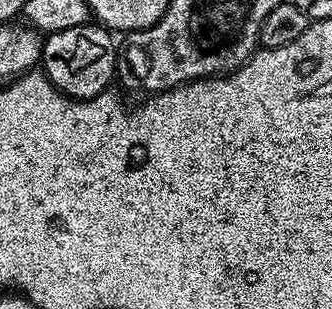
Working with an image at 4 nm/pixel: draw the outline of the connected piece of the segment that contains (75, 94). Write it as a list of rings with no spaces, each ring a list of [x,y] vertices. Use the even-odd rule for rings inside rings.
[[[91,22],[74,29],[62,29],[44,39],[42,70],[46,78],[71,99],[93,99],[113,86],[118,43],[113,32]]]

